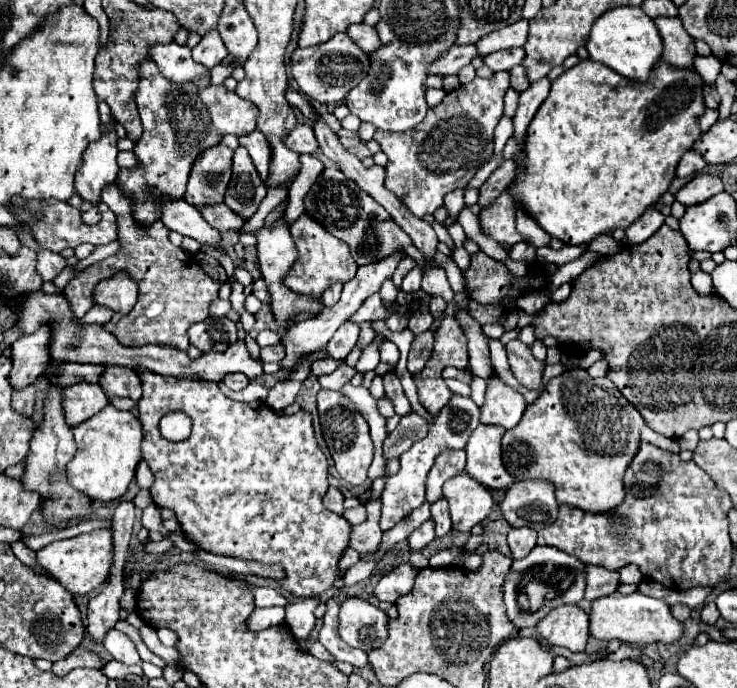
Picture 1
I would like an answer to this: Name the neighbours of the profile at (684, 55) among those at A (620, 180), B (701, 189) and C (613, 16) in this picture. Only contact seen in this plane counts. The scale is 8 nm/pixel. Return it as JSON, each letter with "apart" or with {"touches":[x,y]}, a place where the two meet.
{"A":{"touches":[674,66]},"B":"apart","C":{"touches":[660,37]}}

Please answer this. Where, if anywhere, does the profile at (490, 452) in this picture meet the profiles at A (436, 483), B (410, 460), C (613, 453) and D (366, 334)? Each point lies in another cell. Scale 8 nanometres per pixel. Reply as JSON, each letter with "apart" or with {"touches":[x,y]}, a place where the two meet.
{"A":{"touches":[466,460]},"B":{"touches":[471,435]},"C":{"touches":[502,458]},"D":"apart"}

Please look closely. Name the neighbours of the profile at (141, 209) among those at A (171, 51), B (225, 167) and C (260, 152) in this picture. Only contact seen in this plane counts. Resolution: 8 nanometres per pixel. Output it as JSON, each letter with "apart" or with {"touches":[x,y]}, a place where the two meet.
{"A":{"touches":[165,76]},"B":{"touches":[193,165]},"C":{"touches":[248,133]}}

